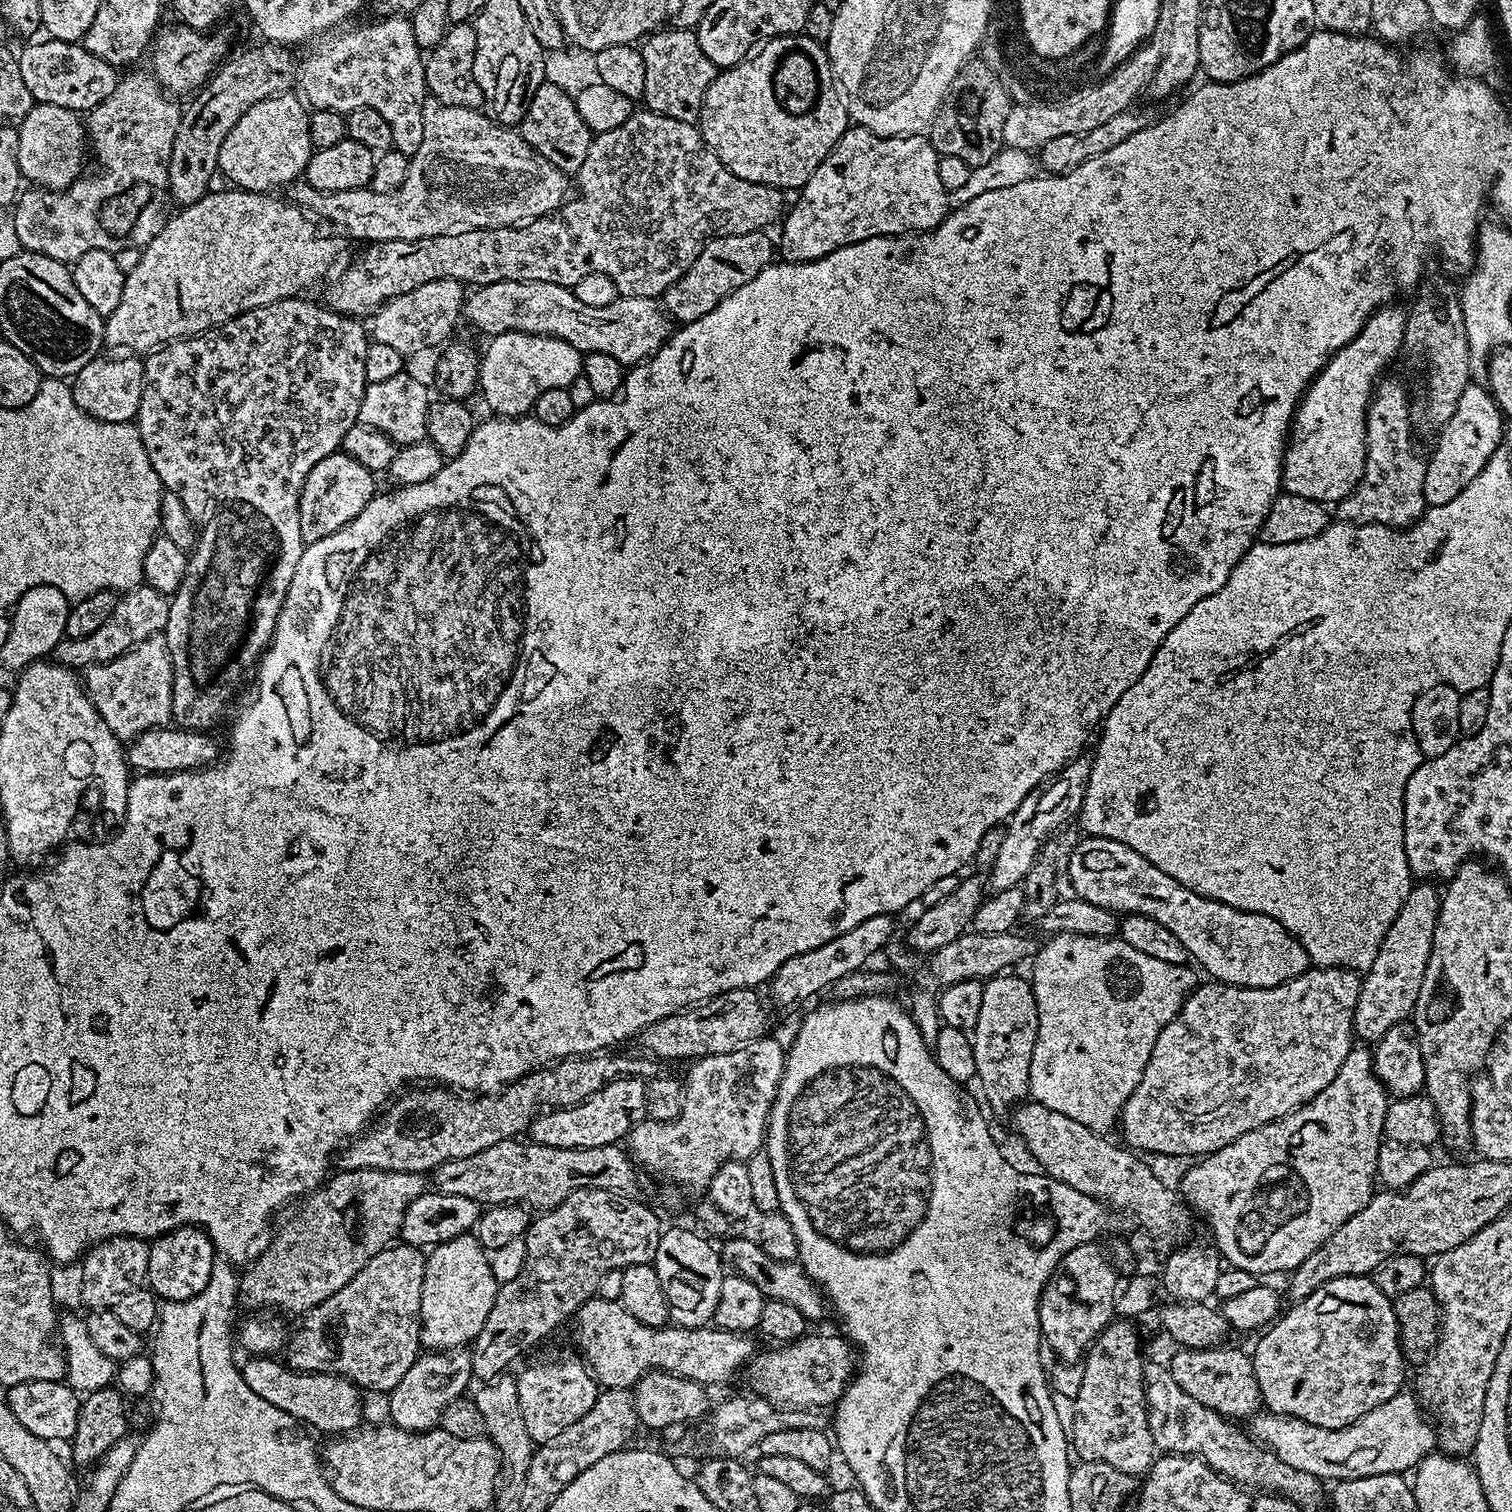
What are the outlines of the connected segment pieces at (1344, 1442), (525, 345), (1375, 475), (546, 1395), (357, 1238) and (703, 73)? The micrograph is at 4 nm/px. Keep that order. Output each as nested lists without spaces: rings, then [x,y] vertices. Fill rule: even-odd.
[[[1401,1390],[1394,1398],[1341,1429],[1323,1429],[1267,1410],[1251,1417],[1246,1428],[1251,1439],[1282,1458],[1286,1466],[1306,1470],[1306,1474],[1314,1474],[1321,1482],[1370,1478],[1374,1474],[1404,1474],[1407,1468],[1408,1471],[1415,1469],[1437,1447],[1433,1421],[1426,1415],[1419,1399],[1408,1390]]]
[[[504,332],[501,341],[510,342],[510,348],[488,348],[479,359],[478,388],[484,391],[489,413],[497,417],[519,418],[531,413],[532,401],[545,390],[567,388],[583,373],[583,353],[568,342],[553,336],[530,335],[525,332]],[[510,376],[510,390],[514,394],[528,396],[521,404],[515,404],[508,396],[496,397],[496,383],[502,384]]]
[[[1381,379],[1375,385],[1374,395],[1366,409],[1366,434],[1364,435],[1364,473],[1360,484],[1347,500],[1339,501],[1339,519],[1350,524],[1381,524],[1387,528],[1409,528],[1426,511],[1423,496],[1423,482],[1426,479],[1428,461],[1425,453],[1420,453],[1416,440],[1412,437],[1414,428],[1414,408],[1408,405],[1408,392],[1400,380]]]
[[[571,1347],[544,1352],[532,1360],[515,1377],[518,1403],[522,1410],[526,1430],[536,1444],[544,1444],[550,1438],[562,1434],[573,1422],[578,1422],[598,1395],[598,1381],[587,1364]]]
[[[373,1168],[353,1172],[340,1170],[329,1175],[321,1187],[303,1197],[301,1204],[304,1205],[277,1232],[275,1229],[271,1233],[260,1257],[243,1269],[239,1277],[239,1303],[243,1307],[245,1304],[248,1310],[279,1310],[300,1318],[314,1306],[326,1302],[326,1298],[330,1298],[330,1294],[338,1294],[338,1290],[342,1290],[342,1286],[346,1286],[346,1282],[350,1282],[350,1278],[354,1278],[354,1274],[358,1274],[358,1270],[362,1270],[374,1254],[389,1247],[401,1235],[400,1226],[407,1208],[426,1191],[424,1180],[426,1184],[426,1176],[422,1172]]]
[[[675,26],[657,30],[643,41],[640,53],[642,63],[646,66],[643,107],[660,116],[696,124],[700,119],[704,95],[718,75],[718,69],[714,62],[710,62],[710,58],[706,58],[706,54],[702,54],[702,46],[698,46],[695,31]]]

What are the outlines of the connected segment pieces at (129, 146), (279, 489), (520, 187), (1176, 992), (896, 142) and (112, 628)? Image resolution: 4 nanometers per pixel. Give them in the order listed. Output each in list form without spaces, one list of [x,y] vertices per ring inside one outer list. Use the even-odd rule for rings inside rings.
[[[128,70],[128,72],[117,79],[114,86],[114,94],[110,94],[110,98],[103,100],[98,107],[91,109],[86,116],[86,135],[90,141],[91,151],[96,151],[96,160],[100,163],[100,169],[93,176],[89,174],[81,175],[79,180],[75,180],[70,187],[64,189],[63,192],[51,192],[48,188],[29,187],[27,190],[21,191],[15,205],[14,213],[10,218],[10,223],[14,226],[18,234],[21,249],[25,252],[37,252],[46,258],[54,258],[55,260],[63,260],[65,262],[74,262],[78,258],[82,258],[82,254],[86,254],[86,250],[106,250],[115,253],[125,250],[127,247],[144,249],[144,247],[156,237],[159,232],[164,229],[165,222],[168,221],[170,215],[170,197],[168,191],[168,167],[170,166],[170,154],[174,145],[174,136],[178,131],[180,117],[182,113],[181,105],[176,105],[171,95],[164,91],[164,87],[157,82],[156,77],[151,71],[132,72],[136,70]]]
[[[308,298],[279,300],[270,306],[262,306],[261,308],[250,310],[249,312],[243,312],[241,316],[236,316],[234,319],[226,321],[226,323],[220,325],[219,328],[212,328],[209,332],[201,332],[198,336],[189,336],[187,340],[173,340],[172,343],[164,345],[163,348],[155,349],[143,357],[144,380],[154,380],[154,382],[160,382],[160,384],[164,384],[164,382],[166,382],[166,384],[174,384],[174,386],[176,386],[176,400],[178,400],[178,404],[176,404],[176,406],[178,406],[178,408],[176,408],[176,414],[178,414],[178,416],[176,416],[176,418],[180,420],[180,412],[182,412],[182,418],[188,420],[188,422],[182,424],[182,426],[186,426],[186,428],[178,428],[178,424],[176,424],[176,426],[172,426],[172,428],[176,428],[176,432],[160,432],[160,430],[162,430],[162,424],[158,424],[158,428],[156,428],[154,424],[150,426],[150,424],[148,424],[148,418],[144,420],[144,408],[139,405],[134,421],[136,427],[140,430],[142,446],[150,458],[150,466],[154,466],[154,470],[158,474],[161,485],[163,485],[167,491],[178,494],[178,498],[182,498],[182,506],[185,506],[186,510],[189,511],[191,521],[194,522],[196,528],[196,544],[189,553],[186,576],[182,580],[182,585],[180,585],[175,591],[175,594],[177,594],[177,596],[184,596],[184,600],[188,600],[188,604],[192,604],[192,608],[188,608],[188,629],[190,629],[194,618],[204,618],[204,620],[206,620],[204,614],[210,614],[210,624],[208,624],[208,626],[220,626],[220,632],[226,636],[226,644],[222,646],[223,652],[218,653],[218,659],[223,659],[226,664],[236,662],[232,660],[236,660],[239,657],[246,662],[255,663],[260,656],[267,651],[268,645],[275,637],[277,616],[281,612],[282,602],[285,601],[286,590],[288,590],[290,586],[290,578],[294,578],[294,570],[298,570],[298,562],[302,558],[302,554],[306,547],[304,539],[302,538],[302,526],[300,525],[300,495],[302,494],[302,486],[306,482],[310,470],[314,470],[314,466],[318,466],[318,462],[322,462],[322,458],[326,458],[331,454],[331,452],[337,451],[337,449],[340,448],[340,443],[346,434],[346,430],[350,430],[350,426],[354,426],[359,421],[360,407],[362,406],[362,394],[368,384],[368,379],[366,378],[366,366],[364,363],[366,362],[366,350],[370,343],[370,336],[366,331],[365,325],[363,328],[363,326],[360,325],[363,323],[361,323],[359,319],[340,315],[339,313],[332,311],[323,303],[319,302],[319,304],[315,304],[312,300],[304,299]],[[180,386],[182,386],[184,396],[178,396]]]
[[[425,99],[422,126],[424,127],[422,146],[418,146],[418,150],[409,159],[405,181],[397,189],[390,190],[389,193],[376,193],[376,204],[384,204],[384,216],[388,216],[388,224],[384,224],[384,228],[388,228],[388,232],[392,232],[392,228],[396,228],[396,232],[400,232],[400,228],[404,228],[404,232],[408,232],[408,228],[412,228],[412,232],[420,232],[420,240],[425,240],[466,228],[515,228],[527,221],[536,220],[540,216],[547,216],[548,213],[555,212],[569,195],[570,180],[565,173],[559,172],[550,161],[539,156],[520,137],[519,131],[512,129],[511,132],[510,129],[503,128],[505,126],[503,123],[492,120],[487,114],[478,114],[475,108],[450,106],[443,104],[441,100]]]
[[[1058,932],[1049,935],[1045,940],[1048,941],[1039,945],[1038,951],[1031,961],[1033,964],[1030,983],[1036,999],[1036,1045],[1034,1054],[1030,1058],[1028,1090],[1035,1103],[1046,1106],[1050,1110],[1058,1110],[1058,1114],[1064,1114],[1066,1118],[1074,1118],[1078,1122],[1082,1122],[1082,1126],[1104,1134],[1109,1131],[1107,1128],[1115,1129],[1117,1127],[1121,1110],[1126,1106],[1130,1094],[1138,1086],[1138,1082],[1146,1070],[1146,1062],[1154,1050],[1154,1042],[1158,1042],[1158,1034],[1177,1016],[1184,1004],[1185,995],[1192,991],[1194,981],[1192,981],[1191,967],[1170,962],[1158,962],[1158,958],[1149,958],[1146,954],[1141,954],[1139,950],[1134,950],[1134,946],[1130,946],[1119,938],[1100,940],[1096,936],[1079,936],[1078,934]]]
[[[859,126],[848,127],[842,134],[840,141],[832,147],[832,153],[814,170],[814,174],[804,183],[804,187],[799,189],[797,196],[800,197],[797,198],[796,205],[794,205],[793,208],[791,205],[791,207],[787,209],[786,215],[782,220],[784,229],[780,232],[780,240],[778,236],[779,255],[781,252],[781,254],[784,255],[781,257],[789,264],[801,264],[802,262],[810,262],[811,260],[822,258],[842,246],[850,246],[851,244],[862,242],[866,238],[874,238],[875,236],[903,236],[909,232],[927,232],[933,228],[937,228],[950,211],[950,193],[944,189],[941,180],[938,179],[939,161],[940,156],[934,150],[934,146],[927,135],[879,136]]]
[[[147,586],[131,588],[117,599],[113,613],[106,619],[94,634],[89,634],[86,638],[60,640],[54,646],[51,659],[63,668],[73,670],[92,670],[97,666],[109,664],[114,658],[126,654],[138,642],[146,642],[146,638],[159,636],[163,633],[168,621],[168,606],[170,600],[167,595],[159,593]]]

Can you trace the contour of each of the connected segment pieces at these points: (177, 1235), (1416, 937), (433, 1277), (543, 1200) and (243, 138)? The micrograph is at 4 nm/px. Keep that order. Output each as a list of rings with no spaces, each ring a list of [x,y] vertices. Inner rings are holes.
[[[195,1225],[178,1227],[150,1243],[146,1282],[149,1289],[163,1301],[185,1301],[197,1296],[209,1282],[216,1251],[204,1229]]]
[[[1432,882],[1413,883],[1398,914],[1392,918],[1390,930],[1386,930],[1386,938],[1378,950],[1378,958],[1374,958],[1371,968],[1363,973],[1360,982],[1360,1012],[1372,1012],[1372,1016],[1360,1016],[1360,1030],[1356,1036],[1364,1032],[1364,1037],[1376,1036],[1380,1040],[1382,1034],[1390,1030],[1388,1024],[1394,1026],[1392,1020],[1405,1023],[1416,1009],[1424,971],[1430,962],[1436,913],[1440,910],[1442,899],[1441,889],[1436,888],[1439,887]],[[1376,1012],[1380,1012],[1380,1016],[1376,1016]]]
[[[465,1234],[435,1245],[427,1253],[424,1265],[426,1274],[420,1303],[421,1345],[428,1350],[471,1345],[494,1306],[498,1287],[491,1272],[489,1253],[475,1235]]]
[[[524,1138],[503,1140],[470,1158],[442,1162],[431,1173],[435,1191],[474,1199],[481,1206],[521,1205],[529,1209],[557,1208],[579,1188],[601,1188],[623,1194],[631,1193],[636,1184],[637,1165],[620,1144],[589,1148],[559,1148],[533,1144]]]
[[[289,91],[258,102],[242,114],[238,124],[226,135],[218,155],[218,172],[232,183],[229,185],[246,192],[268,194],[303,177],[304,167],[314,151],[308,125],[310,112],[305,101],[294,95]]]

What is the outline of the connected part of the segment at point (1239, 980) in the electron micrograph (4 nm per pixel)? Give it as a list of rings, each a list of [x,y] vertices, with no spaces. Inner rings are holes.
[[[1214,900],[1214,910],[1212,914],[1212,926],[1218,930],[1212,932],[1214,938],[1220,940],[1186,940],[1186,934],[1174,933],[1181,940],[1182,946],[1186,946],[1189,957],[1193,961],[1197,960],[1206,971],[1209,972],[1213,981],[1222,984],[1233,984],[1239,988],[1273,988],[1279,984],[1290,982],[1298,978],[1302,973],[1307,972],[1310,967],[1308,952],[1304,948],[1304,942],[1299,935],[1289,932],[1288,927],[1281,920],[1270,918],[1261,912],[1243,912],[1234,906],[1226,906],[1226,902]]]

